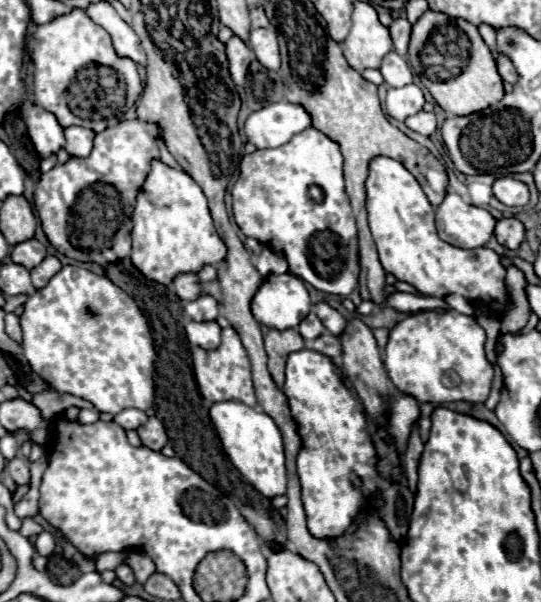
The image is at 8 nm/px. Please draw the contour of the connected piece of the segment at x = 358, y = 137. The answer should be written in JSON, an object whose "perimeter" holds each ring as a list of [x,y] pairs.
{"perimeter":[[[327,38],[327,58],[325,58],[325,82],[319,90],[311,90],[311,88],[303,88],[299,86],[293,76],[289,80],[289,84],[285,86],[285,100],[297,106],[303,106],[307,110],[307,114],[311,114],[311,126],[319,132],[323,132],[327,138],[331,138],[333,142],[339,144],[339,150],[343,154],[343,174],[345,174],[345,190],[347,196],[351,200],[351,208],[353,214],[357,218],[357,228],[359,228],[359,254],[361,254],[361,276],[359,276],[359,292],[363,300],[371,300],[373,304],[381,306],[385,302],[385,270],[379,262],[377,256],[377,248],[375,242],[371,238],[371,230],[367,226],[367,208],[365,208],[365,180],[369,174],[369,162],[377,156],[389,156],[395,158],[397,162],[401,162],[413,176],[415,180],[421,184],[425,196],[429,198],[429,202],[437,208],[443,198],[445,192],[437,194],[429,182],[427,182],[427,172],[429,170],[437,170],[445,176],[445,168],[441,166],[441,162],[421,144],[417,144],[415,140],[407,138],[399,128],[395,128],[383,114],[379,98],[377,98],[377,86],[363,80],[361,74],[357,70],[353,70],[343,52],[341,46],[337,42],[333,42],[331,38]]]}

